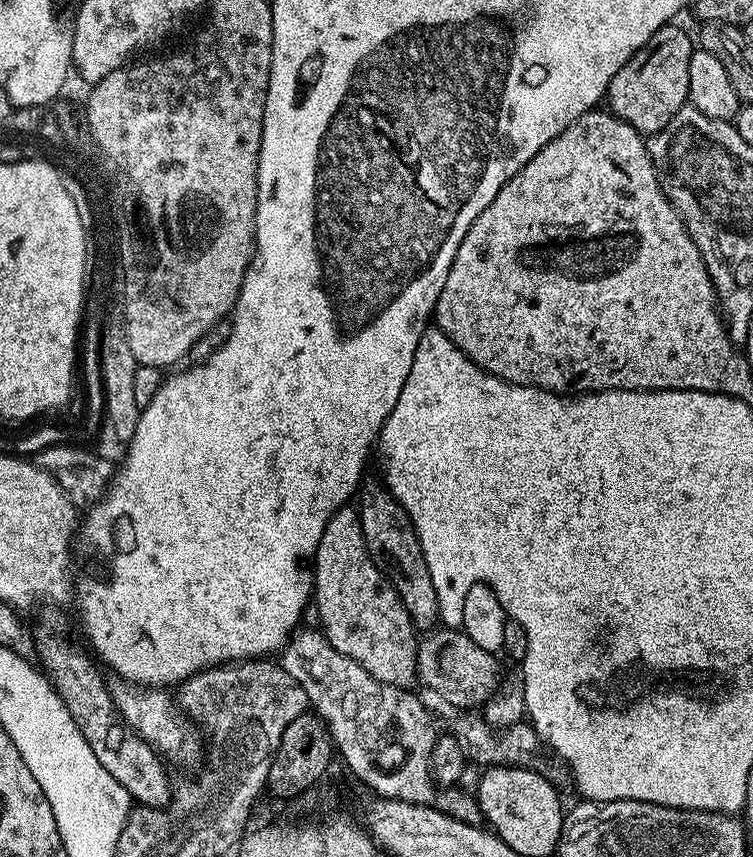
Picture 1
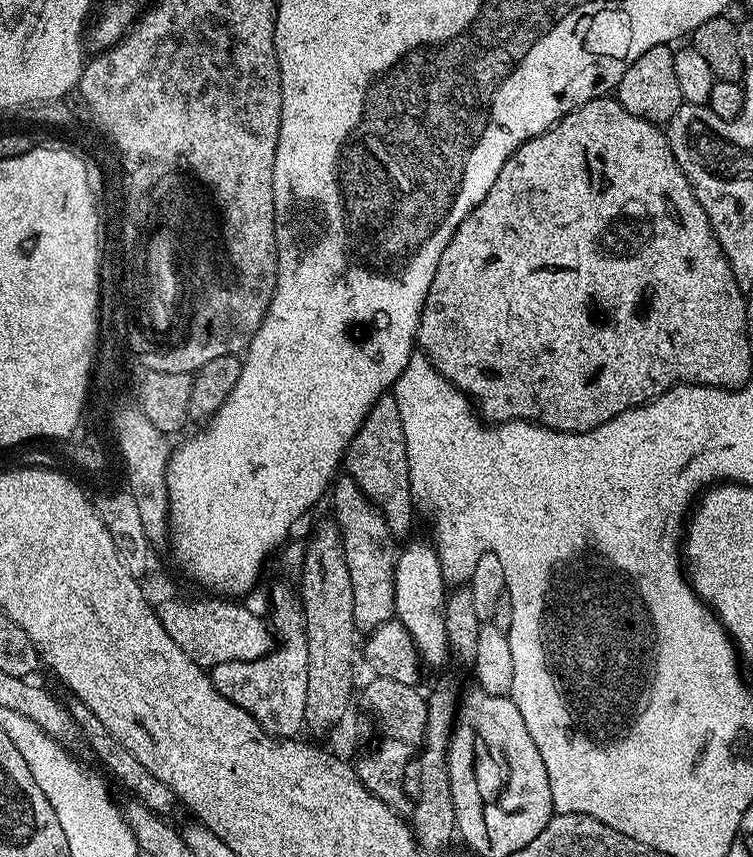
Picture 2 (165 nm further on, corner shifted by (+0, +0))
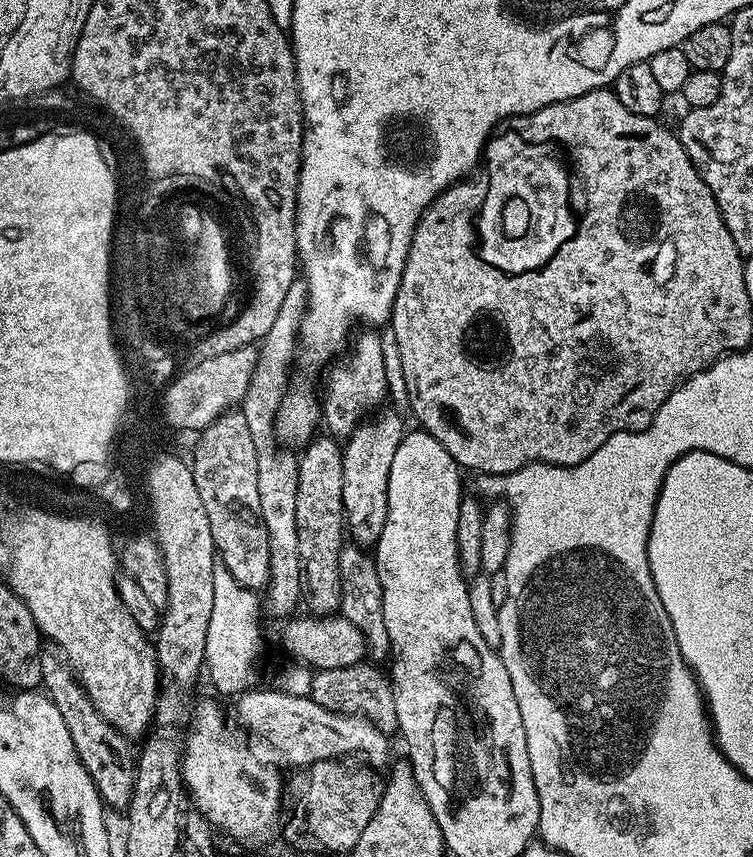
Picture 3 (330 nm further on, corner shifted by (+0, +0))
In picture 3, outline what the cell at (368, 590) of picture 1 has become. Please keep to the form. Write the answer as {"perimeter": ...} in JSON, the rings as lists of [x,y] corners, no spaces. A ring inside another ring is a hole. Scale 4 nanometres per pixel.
{"perimeter":[[[380,410],[371,418],[358,425],[354,434],[349,436],[342,451],[342,506],[344,507],[344,522],[351,543],[357,546],[374,546],[382,534],[382,526],[386,526],[388,513],[388,487],[390,486],[390,466],[394,462],[394,450],[398,450],[406,425],[396,412]]]}

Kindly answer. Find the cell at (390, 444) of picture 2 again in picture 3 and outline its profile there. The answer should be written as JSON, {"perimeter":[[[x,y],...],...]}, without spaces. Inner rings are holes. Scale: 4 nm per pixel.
{"perimeter":[[[376,330],[361,332],[364,333],[360,337],[357,335],[351,341],[347,355],[335,365],[337,368],[333,370],[332,377],[329,378],[328,385],[324,388],[324,400],[322,396],[322,424],[323,427],[328,427],[325,428],[327,435],[337,442],[347,441],[358,425],[369,419],[383,405],[380,404],[383,400],[389,399],[386,362],[382,362],[384,342],[381,333],[376,333],[379,332]]]}

